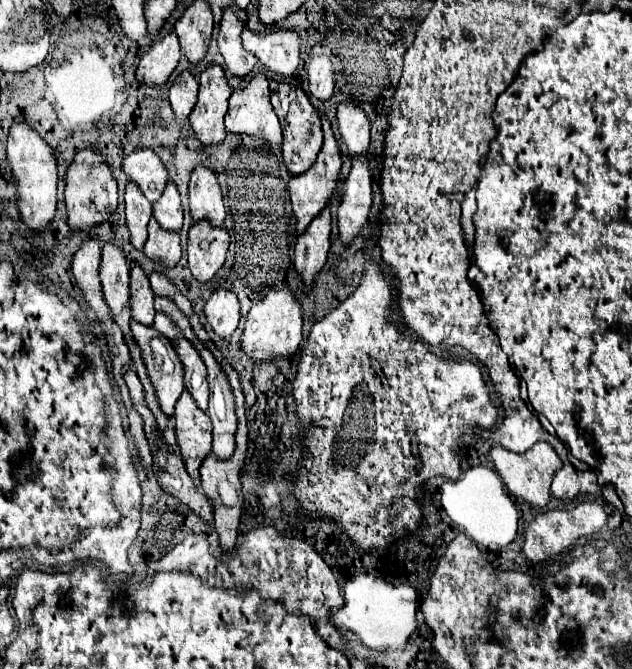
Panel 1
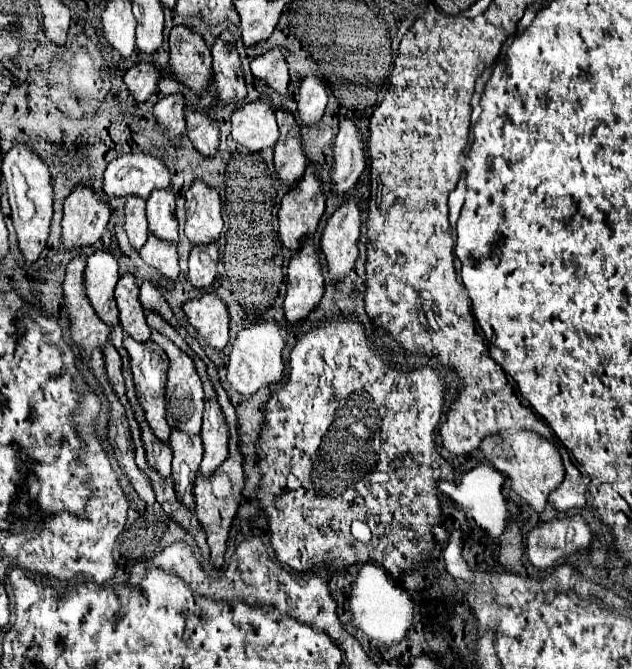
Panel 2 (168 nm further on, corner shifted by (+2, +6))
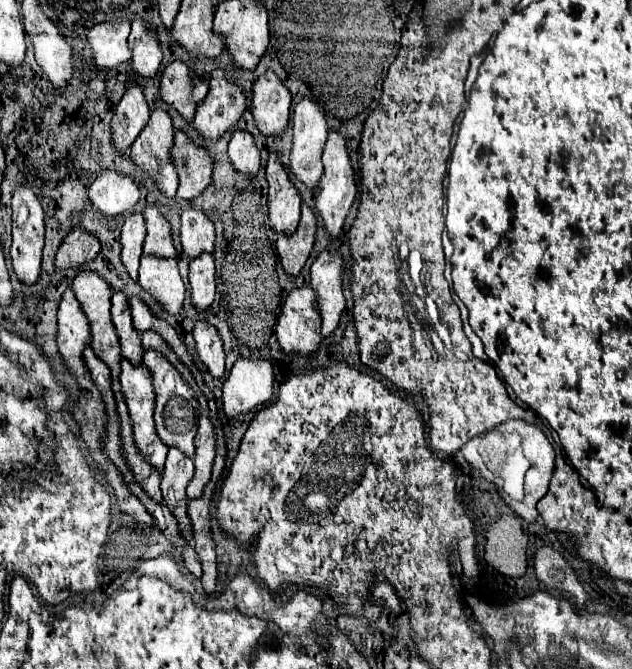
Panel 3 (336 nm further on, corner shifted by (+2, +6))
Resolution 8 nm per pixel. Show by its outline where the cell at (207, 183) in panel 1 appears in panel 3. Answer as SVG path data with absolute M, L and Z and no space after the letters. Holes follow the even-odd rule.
M194 208L182 212L180 244L188 258L214 252L214 224L204 216L204 212Z

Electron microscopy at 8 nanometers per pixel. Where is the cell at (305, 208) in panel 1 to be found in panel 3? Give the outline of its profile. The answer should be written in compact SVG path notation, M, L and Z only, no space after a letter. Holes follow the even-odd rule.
M302 204L302 218L294 236L278 236L276 240L280 264L290 278L296 278L302 272L304 262L312 252L314 234L316 234L316 218L312 210L306 204Z

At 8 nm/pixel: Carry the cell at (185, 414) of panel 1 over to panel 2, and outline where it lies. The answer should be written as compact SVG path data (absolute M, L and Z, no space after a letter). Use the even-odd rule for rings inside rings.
M180 428L172 430L170 436L170 446L174 452L174 460L172 460L172 478L176 482L176 492L178 498L194 508L194 500L186 500L184 496L190 492L198 470L200 470L200 462L202 462L202 438L200 436L192 436L192 434L184 434Z

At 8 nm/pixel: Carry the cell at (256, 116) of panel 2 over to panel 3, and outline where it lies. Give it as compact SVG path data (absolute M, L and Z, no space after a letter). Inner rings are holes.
M236 130L228 144L228 158L236 172L252 178L260 170L260 150L248 132Z

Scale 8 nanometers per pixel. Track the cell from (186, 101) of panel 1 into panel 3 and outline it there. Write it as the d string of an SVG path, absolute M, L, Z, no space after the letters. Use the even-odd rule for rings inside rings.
M154 110L150 114L146 128L138 134L130 150L132 162L140 166L142 172L148 178L152 178L158 190L168 198L176 196L178 186L174 164L170 164L172 142L174 142L174 128L170 116L164 110Z

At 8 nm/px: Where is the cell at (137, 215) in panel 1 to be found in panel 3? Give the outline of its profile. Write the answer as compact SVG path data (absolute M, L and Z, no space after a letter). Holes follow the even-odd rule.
M134 212L126 218L126 222L122 226L122 238L120 238L120 242L122 242L120 258L134 282L138 282L138 262L142 256L144 238L146 238L144 218L140 212Z

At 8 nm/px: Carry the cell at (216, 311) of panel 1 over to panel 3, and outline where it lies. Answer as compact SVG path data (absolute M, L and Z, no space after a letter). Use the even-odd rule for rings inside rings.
M196 322L194 340L196 340L198 356L206 366L206 370L214 378L220 378L224 374L224 350L222 350L222 340L216 328L212 328L206 322Z

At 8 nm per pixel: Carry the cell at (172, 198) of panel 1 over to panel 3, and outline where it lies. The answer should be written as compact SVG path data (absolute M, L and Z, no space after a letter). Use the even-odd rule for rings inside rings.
M148 206L144 210L146 220L146 238L144 238L144 254L158 258L176 258L176 250L170 236L170 224L160 214L156 206Z

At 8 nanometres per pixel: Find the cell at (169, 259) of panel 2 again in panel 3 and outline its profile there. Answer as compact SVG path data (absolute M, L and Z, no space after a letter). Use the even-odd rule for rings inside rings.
M142 256L140 260L140 286L150 292L156 304L168 314L178 314L184 300L184 284L178 274L178 264L174 258L158 260L152 256Z

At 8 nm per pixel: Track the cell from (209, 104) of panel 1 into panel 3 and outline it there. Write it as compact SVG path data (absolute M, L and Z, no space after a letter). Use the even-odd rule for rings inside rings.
M176 132L174 146L170 150L178 174L178 194L176 200L198 198L212 180L212 158L204 148L196 146L184 132Z

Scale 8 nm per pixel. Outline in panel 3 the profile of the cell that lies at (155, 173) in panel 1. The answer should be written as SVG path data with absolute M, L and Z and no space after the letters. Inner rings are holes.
M106 170L92 182L88 198L94 210L104 214L106 218L116 218L124 212L134 210L140 198L140 190L132 182L132 178Z

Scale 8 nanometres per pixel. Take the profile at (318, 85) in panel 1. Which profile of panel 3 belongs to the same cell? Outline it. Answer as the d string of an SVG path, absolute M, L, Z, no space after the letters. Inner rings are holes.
M310 98L298 102L292 112L292 130L294 144L290 152L290 170L306 188L314 190L324 172L322 150L328 136L322 108Z

